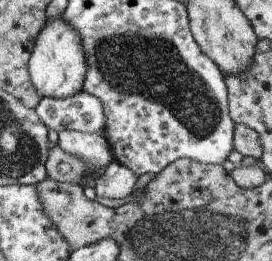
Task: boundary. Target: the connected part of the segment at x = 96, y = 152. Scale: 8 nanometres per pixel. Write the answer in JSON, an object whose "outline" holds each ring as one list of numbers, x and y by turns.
{"outline":[[62,130,59,146,64,152,78,156,92,172,101,173,113,161,112,148,103,135]]}

